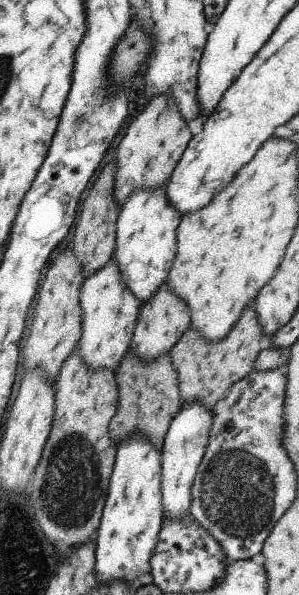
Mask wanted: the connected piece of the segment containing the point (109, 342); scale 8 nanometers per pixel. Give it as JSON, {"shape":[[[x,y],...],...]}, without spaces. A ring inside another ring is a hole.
{"shape":[[[113,259],[82,280],[79,303],[81,337],[74,351],[81,358],[81,362],[87,366],[87,370],[103,368],[103,370],[115,372],[128,351],[141,302],[126,288]]]}

